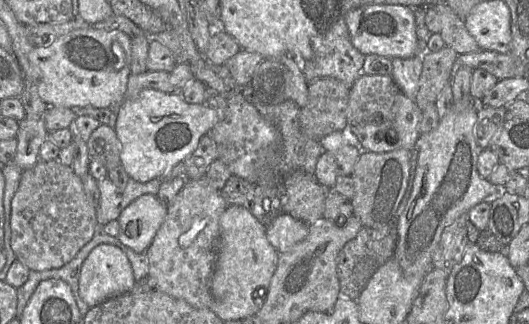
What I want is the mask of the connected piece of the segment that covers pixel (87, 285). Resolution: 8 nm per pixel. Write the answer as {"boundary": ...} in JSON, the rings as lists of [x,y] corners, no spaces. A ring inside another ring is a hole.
{"boundary":[[[109,244],[96,246],[82,265],[79,294],[88,307],[132,292],[136,280],[127,255]]]}

